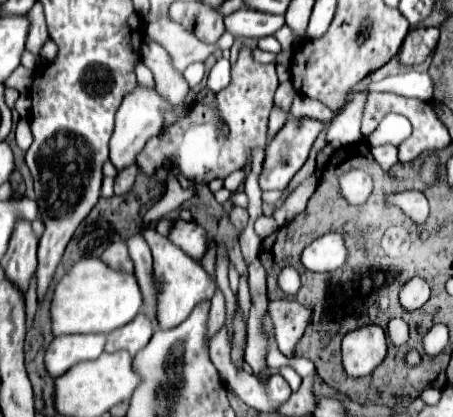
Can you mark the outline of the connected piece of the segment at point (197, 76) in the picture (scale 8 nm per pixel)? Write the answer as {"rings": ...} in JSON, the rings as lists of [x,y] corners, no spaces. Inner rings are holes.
{"rings":[[[200,61],[200,63],[192,63],[190,67],[186,67],[182,75],[190,87],[196,87],[196,85],[200,85],[204,71],[206,71],[206,65],[204,65],[204,61]]]}

